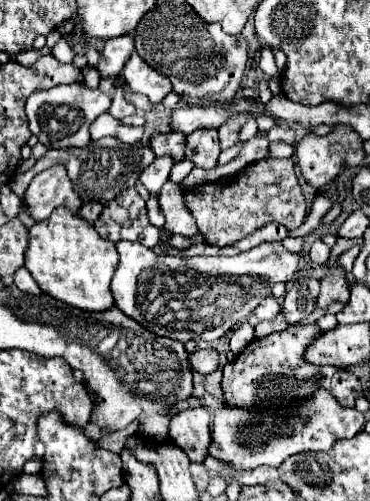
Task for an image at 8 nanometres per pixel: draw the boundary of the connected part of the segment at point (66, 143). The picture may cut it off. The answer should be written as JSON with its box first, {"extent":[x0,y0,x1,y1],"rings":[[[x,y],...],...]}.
{"extent":[26,86,110,148],"rings":[[[56,86],[44,92],[36,92],[28,98],[26,102],[26,114],[30,120],[30,132],[38,138],[38,142],[42,142],[48,148],[80,148],[80,146],[88,146],[90,142],[90,124],[104,112],[108,112],[110,108],[110,96],[104,94],[100,88],[98,90],[90,90],[88,86]]]}

